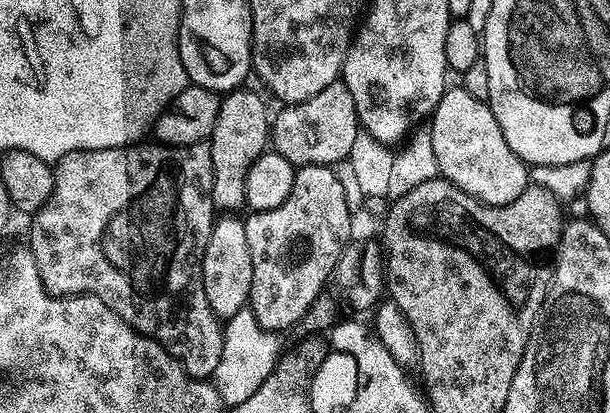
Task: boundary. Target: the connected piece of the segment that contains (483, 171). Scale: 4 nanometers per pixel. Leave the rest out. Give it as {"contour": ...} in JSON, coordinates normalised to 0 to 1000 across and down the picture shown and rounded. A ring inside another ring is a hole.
{"contour":[[[739,206],[728,220],[723,245],[703,281],[703,315],[721,426],[775,479],[802,496],[828,496],[841,487],[841,477],[854,477],[857,460],[867,450],[866,397],[851,385],[841,361],[834,361],[834,341],[828,341],[828,322],[821,322],[821,303],[815,303],[803,249],[775,235],[775,225],[764,220],[757,206]]]}

